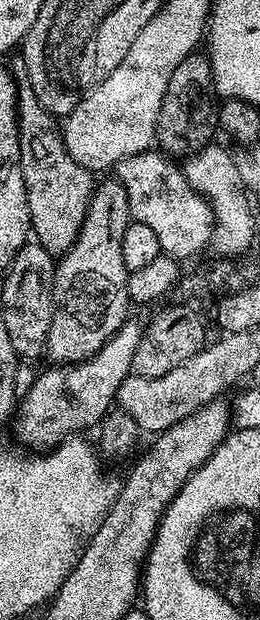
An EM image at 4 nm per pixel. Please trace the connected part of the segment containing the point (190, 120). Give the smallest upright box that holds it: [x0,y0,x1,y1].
[154,53,220,157]

